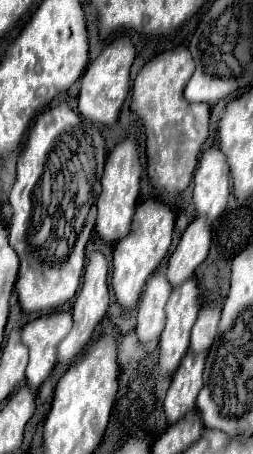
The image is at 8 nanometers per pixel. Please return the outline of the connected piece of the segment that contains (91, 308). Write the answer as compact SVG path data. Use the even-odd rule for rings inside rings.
M93 251L89 255L87 267L85 267L85 275L83 275L83 283L81 289L77 293L75 305L73 305L73 329L69 331L69 335L59 343L57 347L57 361L59 363L71 363L81 351L83 347L89 343L95 327L101 323L101 319L107 313L109 307L109 285L107 285L107 275L109 275L109 265L107 259L103 257L103 253Z

